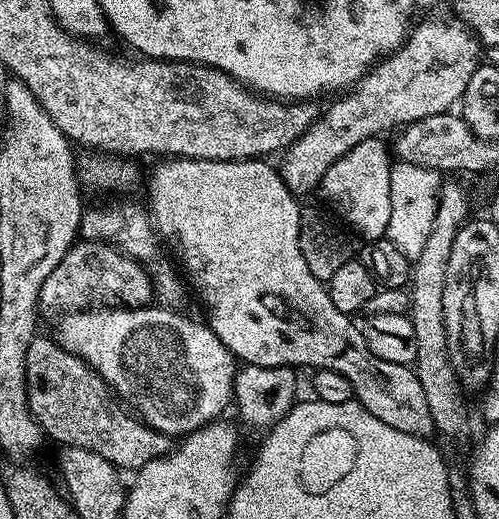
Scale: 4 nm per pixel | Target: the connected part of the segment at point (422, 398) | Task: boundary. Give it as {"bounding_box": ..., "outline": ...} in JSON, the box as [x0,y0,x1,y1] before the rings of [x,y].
{"bounding_box":[151,158,434,437],"outline":[[[168,158],[152,172],[152,208],[151,215],[154,217],[155,227],[159,235],[168,239],[168,244],[174,251],[180,255],[180,260],[184,263],[184,268],[188,271],[188,276],[192,279],[192,284],[200,288],[200,296],[204,299],[204,304],[208,307],[208,317],[206,323],[216,337],[228,347],[228,351],[236,357],[237,361],[245,365],[256,365],[258,367],[282,367],[284,365],[299,366],[305,360],[312,370],[330,368],[338,371],[349,380],[353,388],[353,397],[361,404],[374,418],[386,422],[386,426],[394,426],[394,430],[402,430],[406,434],[415,436],[431,437],[434,432],[432,424],[432,415],[426,402],[426,394],[422,394],[422,386],[416,382],[415,371],[407,364],[398,362],[386,362],[378,358],[366,346],[366,338],[363,331],[358,327],[351,315],[346,312],[340,312],[334,302],[330,302],[330,294],[327,287],[310,272],[306,264],[302,250],[299,249],[299,226],[301,205],[296,205],[297,197],[292,191],[284,185],[284,179],[280,177],[279,171],[272,168],[267,159],[257,158],[255,160],[227,160],[218,162],[217,160],[186,160],[183,158]]]}

